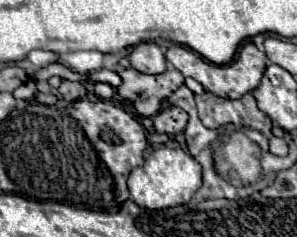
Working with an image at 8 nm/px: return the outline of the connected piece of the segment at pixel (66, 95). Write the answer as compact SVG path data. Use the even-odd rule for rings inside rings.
M62 78L62 82L60 82L58 92L60 92L60 94L62 94L62 98L64 98L64 100L68 100L68 102L74 102L74 100L80 100L80 98L84 98L84 96L86 96L86 88L84 88L80 82L64 80L64 78Z

